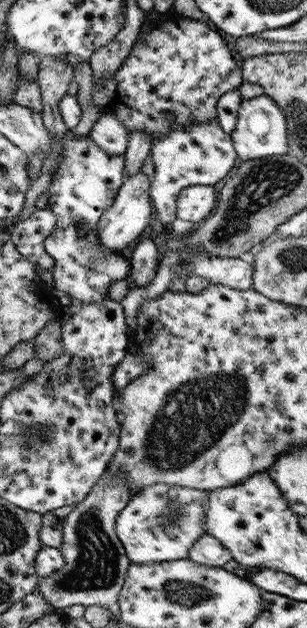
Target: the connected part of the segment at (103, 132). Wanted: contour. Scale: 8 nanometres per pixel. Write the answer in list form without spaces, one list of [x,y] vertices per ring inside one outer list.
[[[111,114],[100,115],[86,138],[106,151],[107,155],[123,155],[128,135],[123,123]]]

